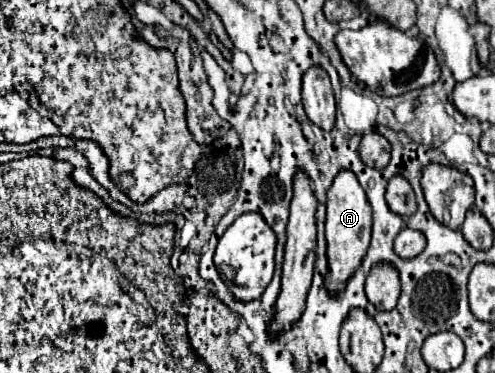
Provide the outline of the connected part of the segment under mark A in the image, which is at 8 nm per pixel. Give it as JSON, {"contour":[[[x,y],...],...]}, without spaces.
{"contour":[[[342,169],[332,187],[328,189],[328,215],[326,215],[326,241],[328,241],[328,275],[326,287],[330,293],[338,293],[344,289],[346,281],[360,267],[368,245],[370,245],[370,229],[372,229],[372,211],[366,193],[362,191],[356,175],[350,169]]]}

